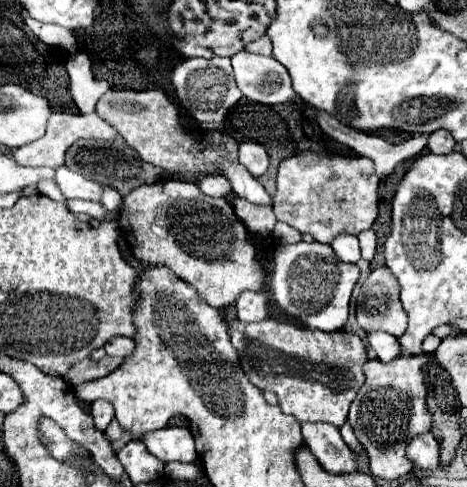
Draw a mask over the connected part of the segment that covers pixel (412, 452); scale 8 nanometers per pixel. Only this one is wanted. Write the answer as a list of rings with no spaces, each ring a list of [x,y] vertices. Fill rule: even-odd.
[[[420,433],[410,437],[410,443],[406,445],[406,457],[414,463],[416,469],[432,469],[438,471],[438,441],[432,433]]]

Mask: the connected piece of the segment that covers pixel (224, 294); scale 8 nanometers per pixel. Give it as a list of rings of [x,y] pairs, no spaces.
[[[170,179],[136,187],[124,197],[118,227],[138,261],[148,267],[168,267],[216,309],[234,303],[242,291],[260,291],[264,285],[264,271],[256,261],[256,249],[234,207],[226,199],[204,195],[196,183]]]

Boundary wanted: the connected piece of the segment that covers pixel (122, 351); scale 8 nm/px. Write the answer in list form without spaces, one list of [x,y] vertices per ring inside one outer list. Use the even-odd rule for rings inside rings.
[[[114,337],[104,345],[106,353],[112,357],[126,357],[134,351],[134,339],[128,337]]]

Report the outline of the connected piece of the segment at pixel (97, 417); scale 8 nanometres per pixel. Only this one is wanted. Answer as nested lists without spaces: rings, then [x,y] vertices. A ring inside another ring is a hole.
[[[102,399],[98,403],[92,403],[92,419],[98,431],[106,431],[106,427],[110,425],[110,421],[114,419],[114,407],[110,407],[108,403],[102,403]]]

